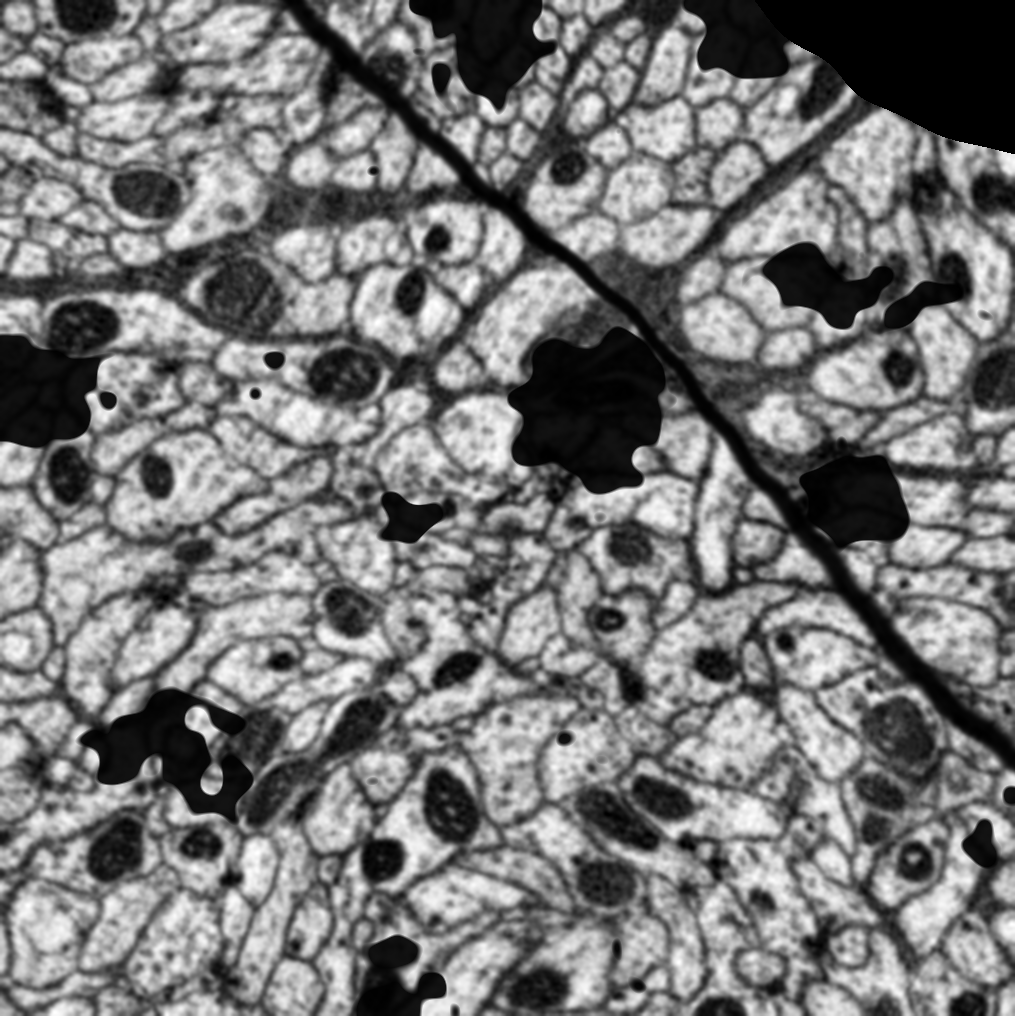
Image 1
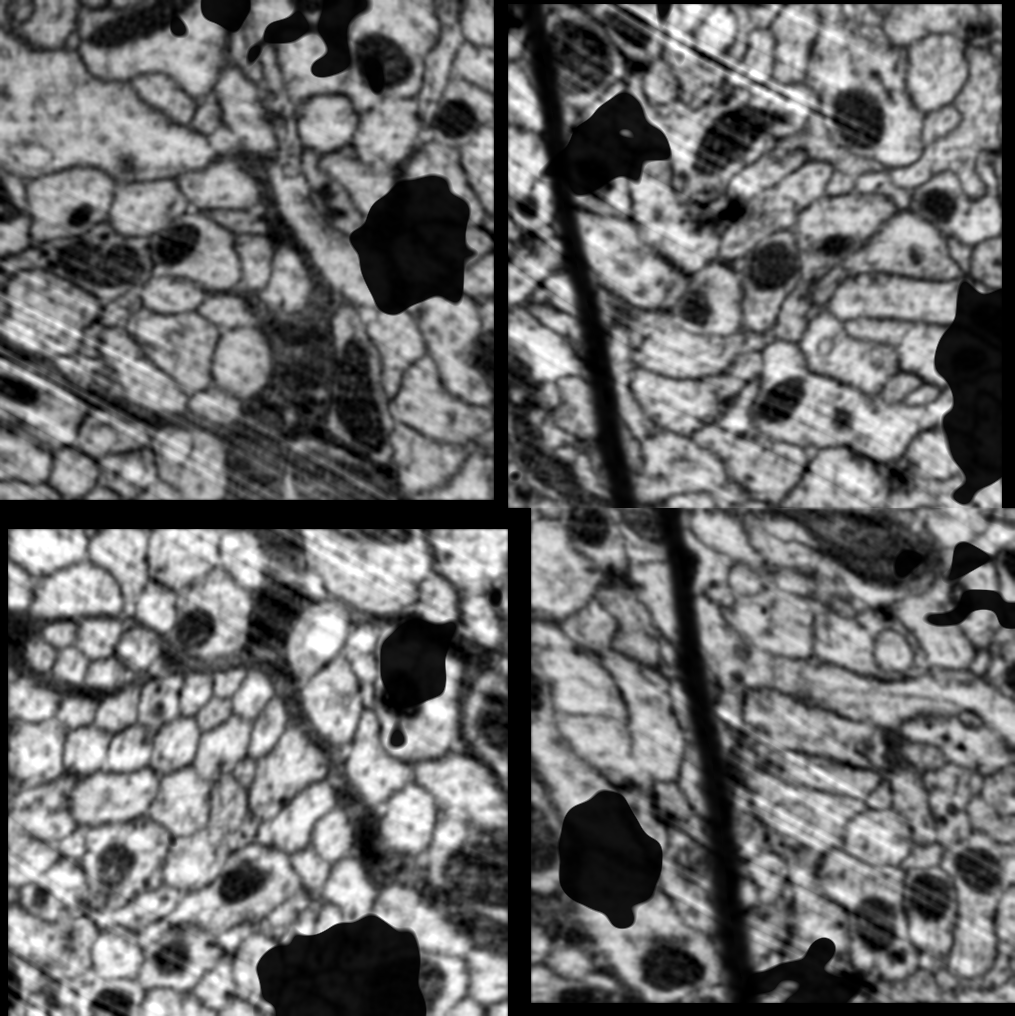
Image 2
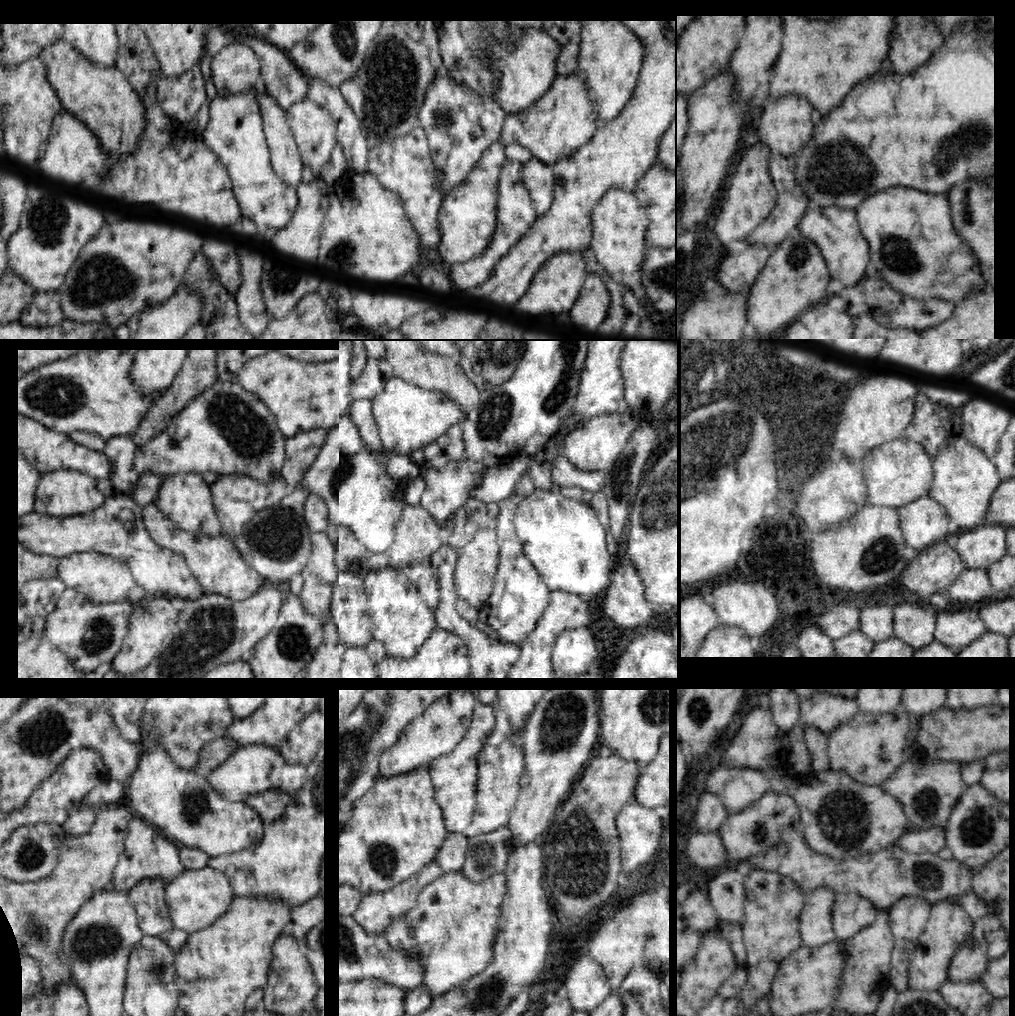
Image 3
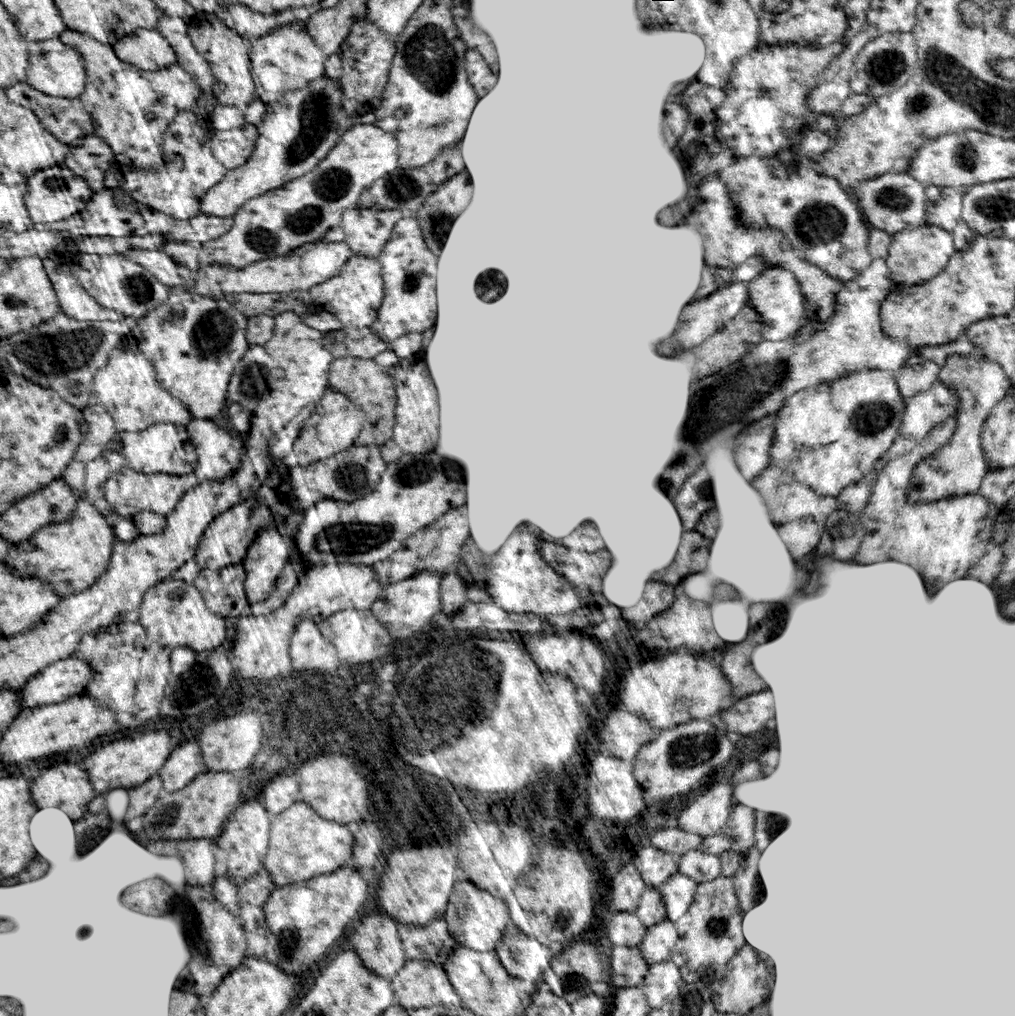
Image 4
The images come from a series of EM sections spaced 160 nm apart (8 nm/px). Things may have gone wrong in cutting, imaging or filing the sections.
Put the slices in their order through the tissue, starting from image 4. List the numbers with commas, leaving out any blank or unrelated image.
4, 3, 1, 2

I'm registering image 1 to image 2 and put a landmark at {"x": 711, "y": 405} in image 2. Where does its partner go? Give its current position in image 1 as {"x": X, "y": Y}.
{"x": 487, "y": 765}

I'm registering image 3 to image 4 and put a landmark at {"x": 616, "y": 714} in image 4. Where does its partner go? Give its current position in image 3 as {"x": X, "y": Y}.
{"x": 689, "y": 608}

